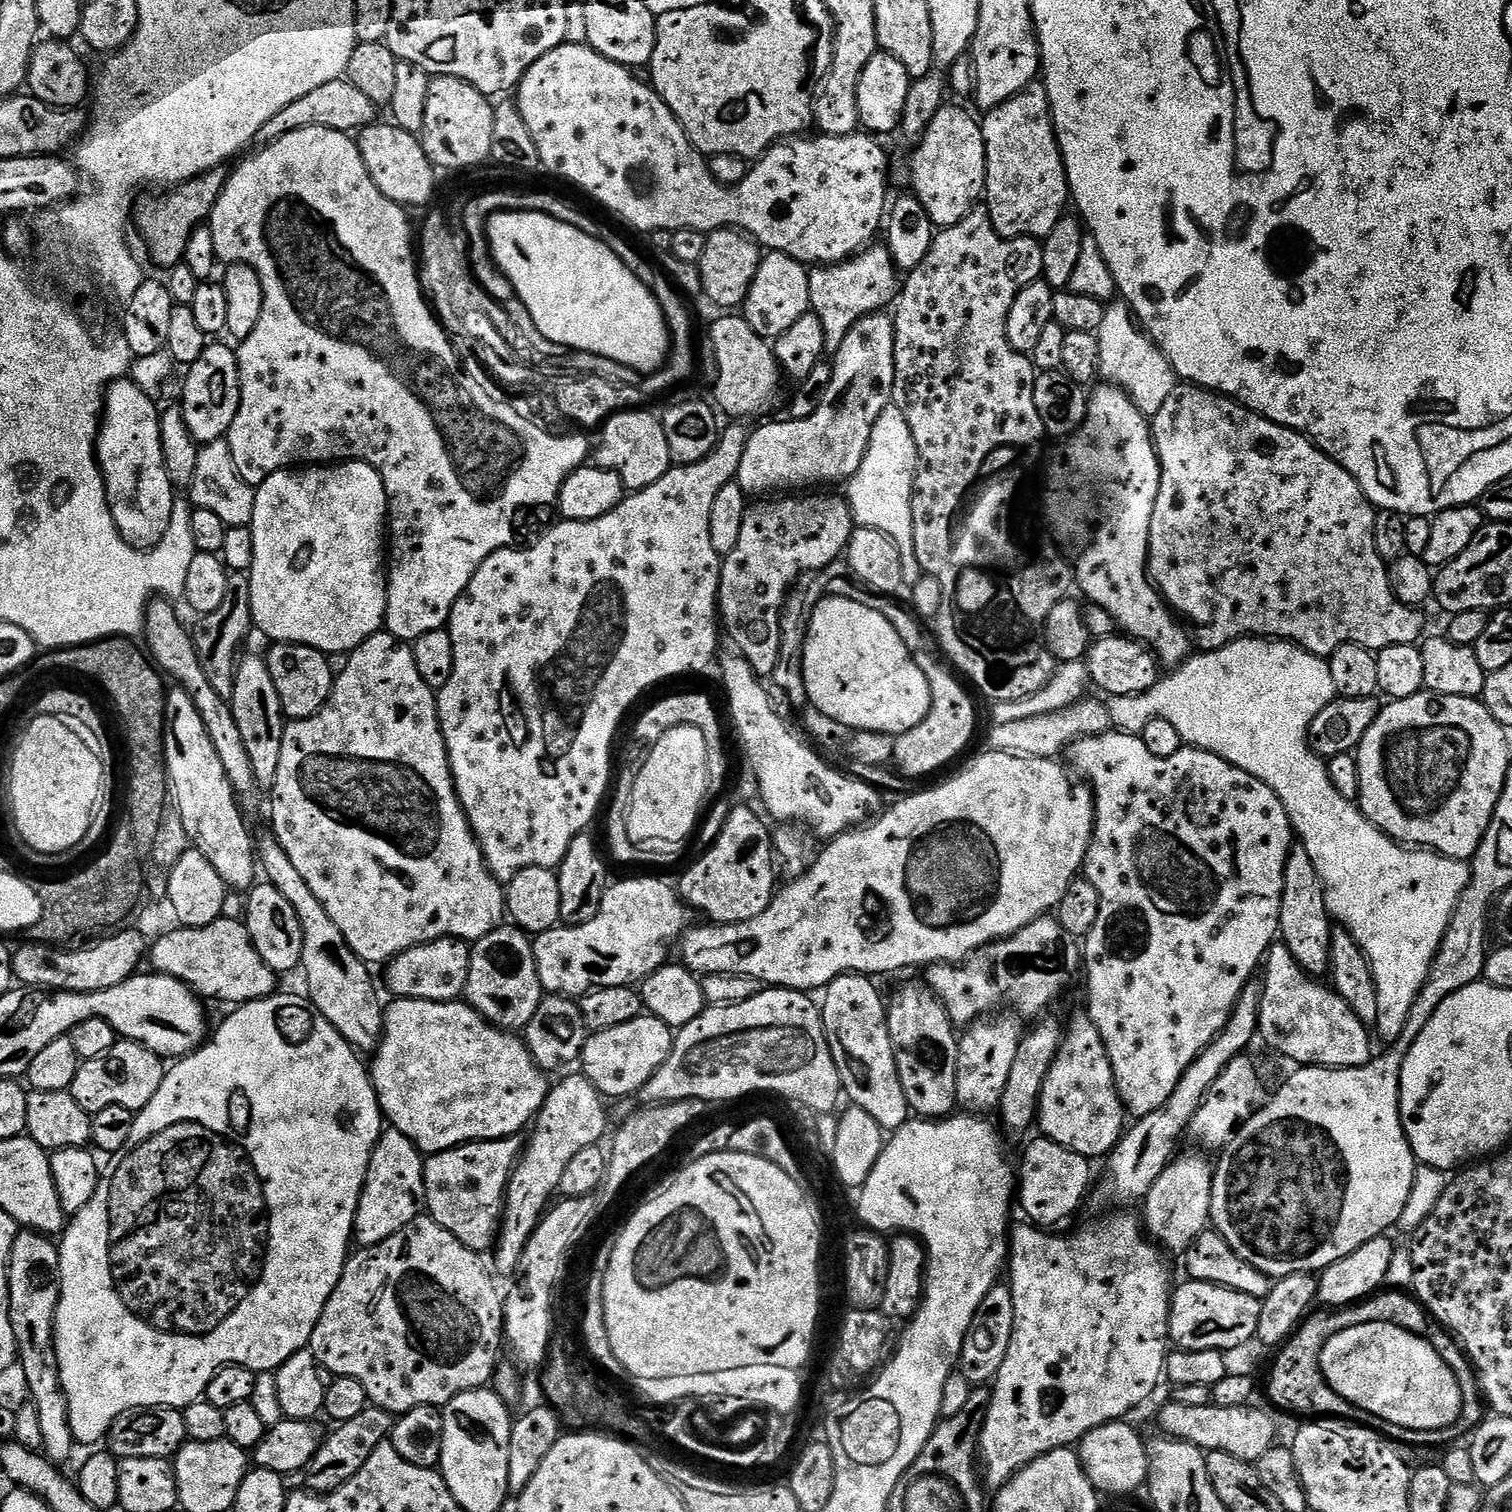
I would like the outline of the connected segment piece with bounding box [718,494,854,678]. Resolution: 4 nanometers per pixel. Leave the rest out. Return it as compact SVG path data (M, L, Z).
M788 494L783 498L764 498L761 504L753 503L746 510L746 514L742 518L742 535L739 536L738 542L734 545L734 550L730 550L728 556L723 557L720 565L720 599L718 601L718 616L728 627L730 635L736 639L739 655L746 658L746 662L755 670L756 675L761 678L768 678L773 675L775 668L780 660L780 628L779 618L783 609L784 600L788 593L793 590L796 584L795 580L799 578L803 572L807 574L819 574L824 568L830 566L835 560L841 559L848 551L848 543L852 537L854 521L852 519L852 508L849 506L847 499L843 495L840 496L808 496L812 494Z

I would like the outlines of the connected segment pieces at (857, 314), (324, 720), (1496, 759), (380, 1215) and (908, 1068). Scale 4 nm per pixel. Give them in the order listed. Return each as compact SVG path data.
M869 246L851 260L843 260L841 264L816 266L809 271L811 311L822 318L824 323L825 353L835 354L840 349L854 322L871 312L885 311L897 299L898 289L902 284L897 266L887 247L876 247Z
M387 630L375 632L366 642L362 642L350 654L350 666L335 677L332 694L326 706L314 718L294 720L285 723L282 738L282 755L278 761L278 778L270 789L272 796L272 828L276 841L290 854L298 874L306 878L306 886L314 890L318 902L326 906L326 914L334 921L334 926L342 930L342 938L358 954L358 958L369 966L387 965L388 961L426 942L441 940L447 936L454 940L475 942L501 927L506 920L506 888L484 861L484 851L476 841L471 826L456 797L456 784L452 781L452 768L448 765L448 747L440 729L440 719L436 709L436 692L426 686L422 674L418 672L418 662L414 660L412 644L399 640Z
M1425 690L1414 694L1410 698L1385 703L1380 709L1378 718L1374 718L1374 726L1370 726L1370 730L1366 730L1359 748L1354 753L1358 762L1358 774L1360 775L1360 798L1358 803L1361 812L1370 823L1378 826L1378 830L1382 830L1389 838L1397 840L1399 844L1439 852L1442 856L1449 856L1451 860L1471 861L1490 826L1492 815L1498 806L1500 795L1504 789L1506 774L1510 770L1510 764L1508 764L1508 736L1509 733L1494 719L1488 707L1479 699L1440 696L1437 692Z
M388 1126L380 1133L352 1227L355 1243L360 1248L373 1248L378 1246L378 1242L386 1242L386 1238L398 1234L402 1226L414 1222L414 1218L421 1215L425 1207L424 1162L420 1149L397 1128Z
M927 983L904 984L887 1005L888 1033L894 1046L898 1078L909 1109L925 1120L942 1120L957 1111L954 1081L958 1071L957 1025Z

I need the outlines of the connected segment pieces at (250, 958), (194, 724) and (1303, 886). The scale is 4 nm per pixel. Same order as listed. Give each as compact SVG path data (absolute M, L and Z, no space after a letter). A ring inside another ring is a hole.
M218 919L210 926L186 928L181 926L165 937L158 937L150 948L150 961L157 973L173 976L188 985L197 996L225 1000L228 1006L248 1004L252 1000L265 1000L277 991L278 974L262 962L252 945L247 924L238 920Z
M179 686L167 693L164 738L170 792L174 800L176 796L174 807L180 812L187 843L201 852L214 870L218 870L222 882L229 889L251 889L258 880L258 852L254 847L254 836L252 840L244 825L244 816L236 805L238 797L222 766L222 758L218 758L218 750L214 750L214 742L210 742L210 734L206 734L202 714L198 714L198 706L194 706L190 694Z
M1293 843L1292 852L1286 858L1286 870L1284 871L1279 939L1288 947L1290 954L1294 954L1302 970L1306 970L1314 977L1324 978L1329 975L1330 938L1333 927L1334 924L1326 906L1322 878L1318 878L1318 869L1315 868L1303 844Z

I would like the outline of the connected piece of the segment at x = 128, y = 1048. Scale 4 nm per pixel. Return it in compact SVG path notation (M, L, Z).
M117 1039L115 1046L93 1060L80 1065L70 1089L74 1102L90 1114L106 1110L106 1106L122 1106L131 1112L139 1112L158 1094L166 1071L165 1061L146 1046L133 1040Z

